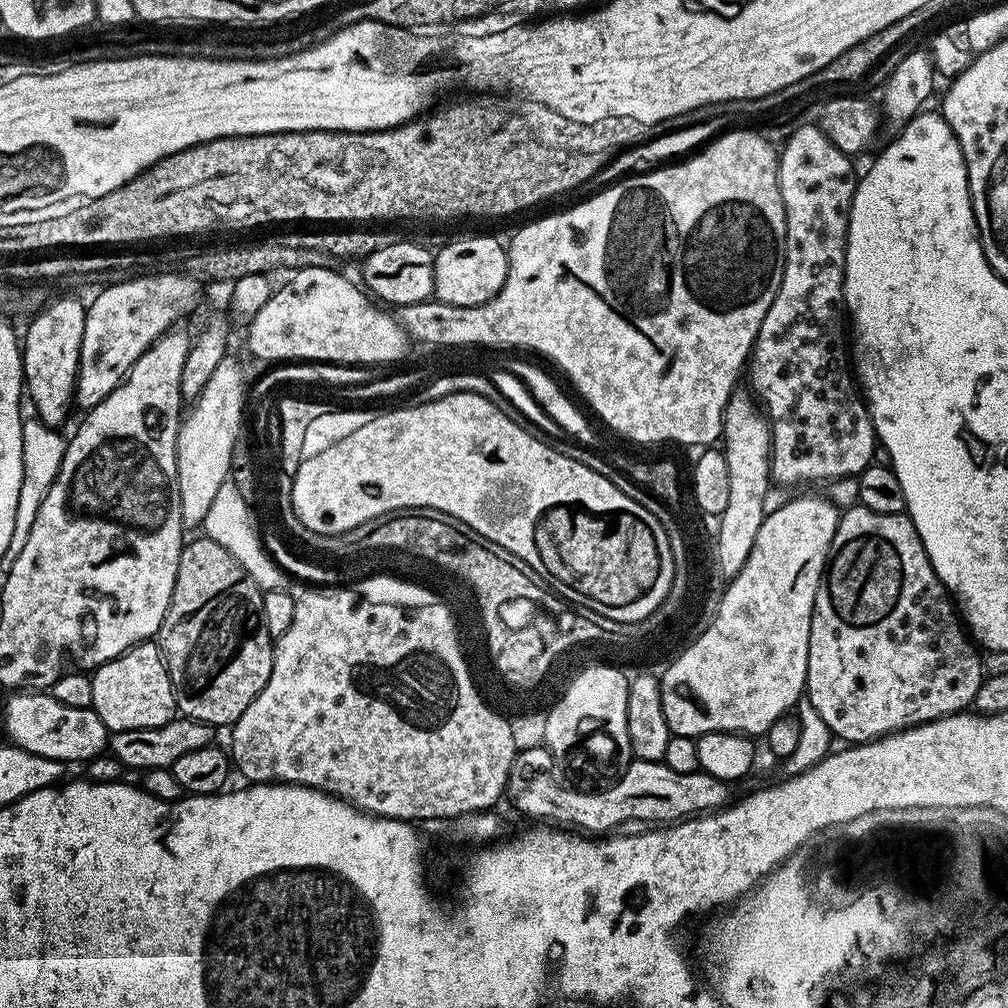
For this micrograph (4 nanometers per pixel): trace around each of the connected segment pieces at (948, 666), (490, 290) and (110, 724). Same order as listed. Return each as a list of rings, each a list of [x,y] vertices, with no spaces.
[[[863,506],[847,509],[841,515],[836,527],[832,547],[828,549],[828,563],[824,576],[820,580],[814,598],[808,647],[806,696],[813,703],[819,717],[826,722],[831,735],[836,738],[841,736],[849,745],[866,744],[870,740],[879,740],[880,737],[888,736],[892,732],[900,732],[904,728],[913,728],[943,716],[952,716],[956,712],[965,711],[973,703],[986,680],[981,664],[981,653],[976,651],[978,651],[977,645],[970,639],[948,589],[938,578],[912,519],[907,514],[878,514]]]
[[[464,236],[461,240],[452,240],[441,252],[435,253],[433,266],[433,290],[435,299],[441,304],[455,308],[473,308],[494,298],[502,290],[508,273],[508,254],[503,243],[499,244],[492,236]]]
[[[145,642],[143,644],[137,644],[134,648],[129,648],[127,652],[124,652],[118,658],[114,658],[110,662],[106,662],[100,668],[95,669],[91,673],[92,677],[92,689],[94,690],[94,698],[92,699],[92,709],[98,714],[98,718],[102,718],[102,722],[112,732],[121,732],[122,730],[138,730],[139,728],[157,728],[162,726],[166,722],[170,722],[174,718],[176,712],[176,696],[172,693],[172,683],[168,677],[168,667],[164,665],[164,658],[160,654],[159,643]]]

